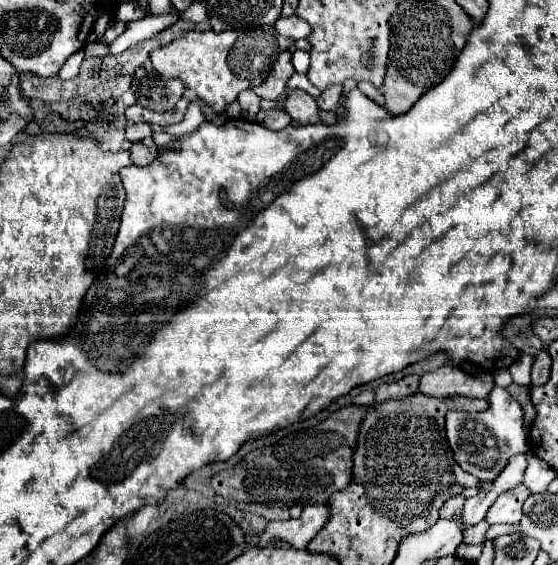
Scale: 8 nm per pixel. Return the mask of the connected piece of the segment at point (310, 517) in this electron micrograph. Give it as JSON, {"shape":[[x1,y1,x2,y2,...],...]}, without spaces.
{"shape":[[305,505,299,519,271,521,259,535,257,547,267,547,271,539,281,539,293,549,305,549,315,533,321,531,329,513,325,505]]}

